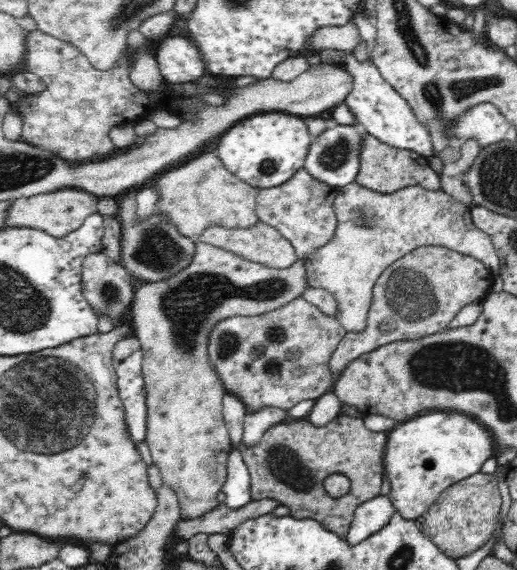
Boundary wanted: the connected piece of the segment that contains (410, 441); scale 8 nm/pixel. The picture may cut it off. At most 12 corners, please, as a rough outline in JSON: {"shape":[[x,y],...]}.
{"shape":[[427,411],[387,433],[389,499],[423,517],[499,451],[459,411]]}

